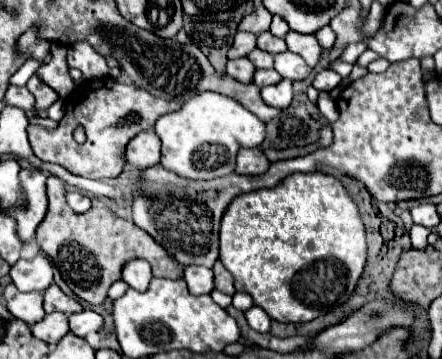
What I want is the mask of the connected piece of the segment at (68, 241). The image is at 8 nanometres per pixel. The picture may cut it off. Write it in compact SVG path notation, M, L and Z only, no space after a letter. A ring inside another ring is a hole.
M48 178L48 212L46 218L36 228L36 242L46 252L54 266L60 270L64 282L72 292L90 302L92 306L102 306L108 298L108 288L122 278L122 266L134 258L144 258L152 266L156 278L182 278L182 270L172 262L170 254L142 228L118 218L108 208L90 208L84 214L76 214L66 206L64 200L66 186L60 178Z

